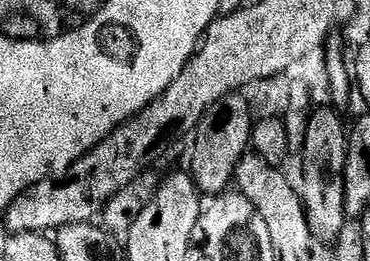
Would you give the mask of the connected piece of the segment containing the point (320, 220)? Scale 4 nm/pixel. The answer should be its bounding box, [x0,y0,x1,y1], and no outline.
[299,109,347,244]

